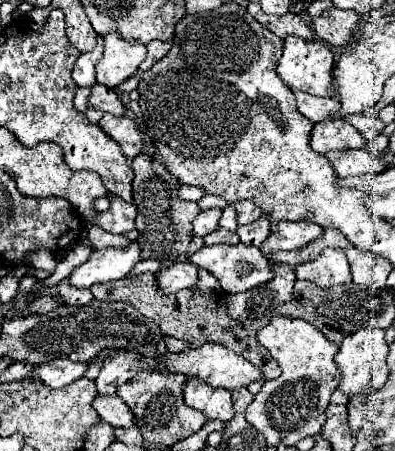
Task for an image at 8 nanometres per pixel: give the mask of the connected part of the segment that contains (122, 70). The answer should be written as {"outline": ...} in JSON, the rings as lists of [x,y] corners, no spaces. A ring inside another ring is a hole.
{"outline":[[[110,31],[104,37],[104,55],[96,63],[96,79],[98,79],[98,83],[102,83],[106,87],[118,87],[124,79],[128,79],[130,75],[136,73],[138,65],[144,59],[146,59],[146,45],[138,43],[136,39],[124,39],[116,31]]]}

